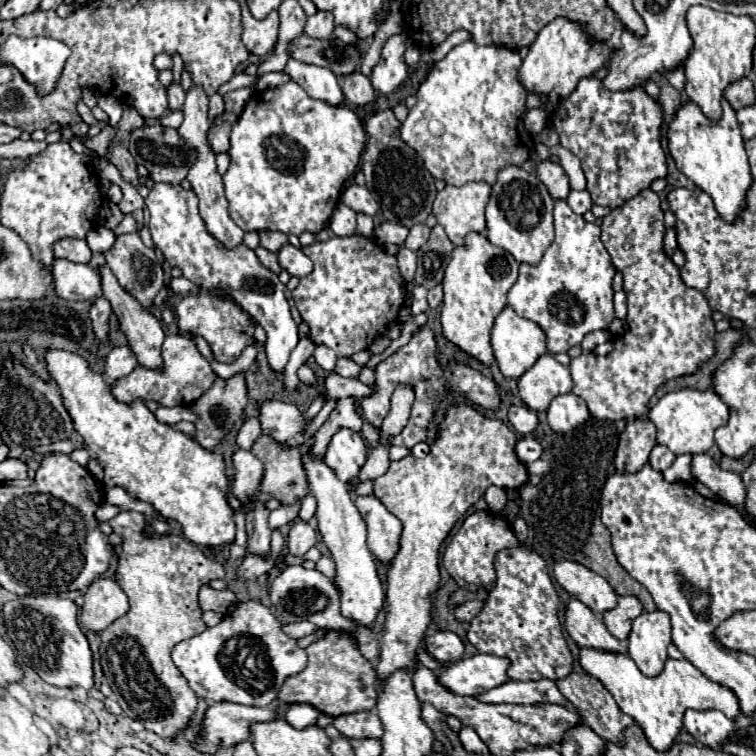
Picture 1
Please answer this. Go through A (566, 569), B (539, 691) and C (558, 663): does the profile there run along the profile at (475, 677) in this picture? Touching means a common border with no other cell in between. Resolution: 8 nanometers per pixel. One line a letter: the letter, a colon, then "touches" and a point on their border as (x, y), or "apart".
A: apart
B: touches (491, 689)
C: touches (500, 655)

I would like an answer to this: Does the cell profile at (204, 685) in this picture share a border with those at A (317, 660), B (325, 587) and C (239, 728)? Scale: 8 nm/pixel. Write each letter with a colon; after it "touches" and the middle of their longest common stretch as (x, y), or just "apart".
A: touches (295, 673)
B: touches (274, 613)
C: touches (240, 703)

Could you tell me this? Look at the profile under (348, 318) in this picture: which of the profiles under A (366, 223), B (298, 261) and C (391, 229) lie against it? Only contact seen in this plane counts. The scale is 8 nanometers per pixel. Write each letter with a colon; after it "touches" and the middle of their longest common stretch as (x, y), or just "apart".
A: touches (362, 235)
B: touches (310, 261)
C: touches (376, 241)

